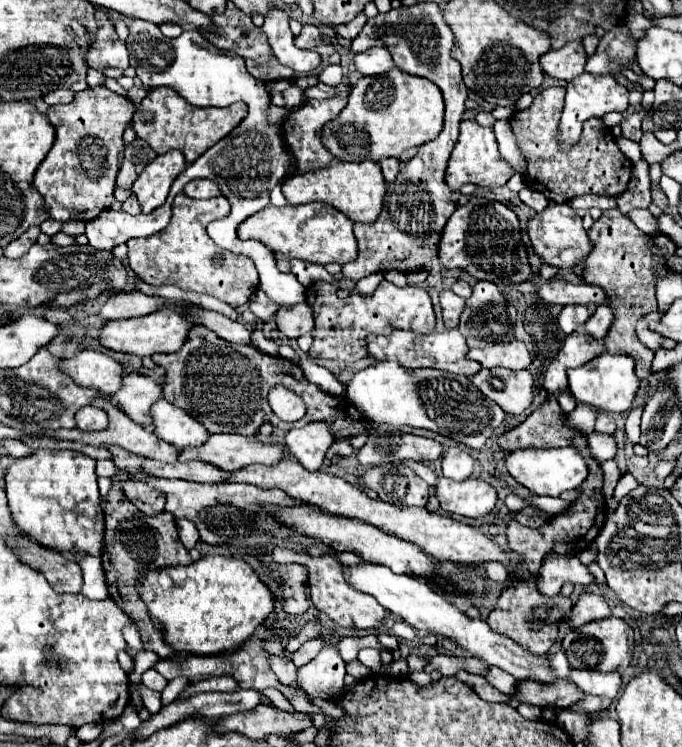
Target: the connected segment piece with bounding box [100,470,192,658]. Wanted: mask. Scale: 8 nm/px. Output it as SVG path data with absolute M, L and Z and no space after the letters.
M120 470L120 478L112 480L112 488L110 488L108 496L102 498L102 502L100 502L104 518L106 518L102 566L106 572L108 592L110 592L110 598L138 626L144 650L156 652L160 658L170 658L174 654L174 650L162 640L162 632L150 620L146 604L140 600L140 596L136 592L136 580L140 574L144 574L148 570L160 570L166 566L186 566L192 560L190 560L188 550L184 548L184 544L178 538L176 520L168 512L162 512L158 516L146 516L134 504L130 504L130 500L126 500L126 496L122 492L122 482L126 478L128 478L128 474Z

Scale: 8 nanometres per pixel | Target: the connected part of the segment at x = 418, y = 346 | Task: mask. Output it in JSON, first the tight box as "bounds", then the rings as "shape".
{"bounds":[366,330,480,376],"shape":[[[392,330],[388,336],[376,336],[370,334],[366,340],[368,346],[368,356],[374,360],[396,360],[404,368],[438,368],[444,372],[452,374],[462,374],[462,376],[474,376],[480,370],[480,364],[474,360],[466,358],[468,344],[462,338],[462,334],[454,330],[446,332],[432,332],[432,334],[416,334],[408,330]]]}

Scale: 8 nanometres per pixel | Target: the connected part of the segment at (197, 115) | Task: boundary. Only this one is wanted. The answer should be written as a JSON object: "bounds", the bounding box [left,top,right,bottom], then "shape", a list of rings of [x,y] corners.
{"bounds":[132,88,246,164],"shape":[[[154,88],[148,92],[142,104],[136,106],[132,128],[136,136],[146,140],[156,154],[166,154],[168,150],[176,148],[176,150],[182,150],[186,156],[186,162],[192,164],[210,146],[214,146],[218,140],[230,134],[232,128],[236,128],[244,120],[244,116],[246,116],[244,102],[236,102],[226,108],[196,108],[188,104],[172,88]]]}

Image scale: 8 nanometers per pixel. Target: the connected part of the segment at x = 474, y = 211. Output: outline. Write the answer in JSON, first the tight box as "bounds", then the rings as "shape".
{"bounds":[438,196,532,286],"shape":[[[470,196],[464,206],[454,210],[438,244],[438,258],[444,268],[460,268],[476,280],[488,280],[498,286],[518,284],[532,278],[516,214],[508,206],[488,198]]]}

